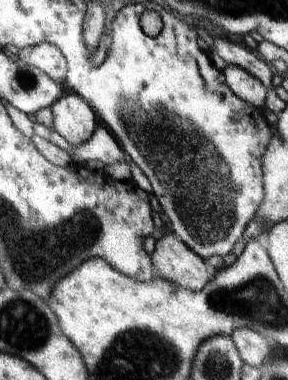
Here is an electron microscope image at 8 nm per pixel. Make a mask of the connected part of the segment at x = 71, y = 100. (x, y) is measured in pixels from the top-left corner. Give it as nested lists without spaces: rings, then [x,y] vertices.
[[[68,90],[50,109],[53,115],[52,129],[71,145],[82,145],[88,141],[99,125],[93,109]]]

